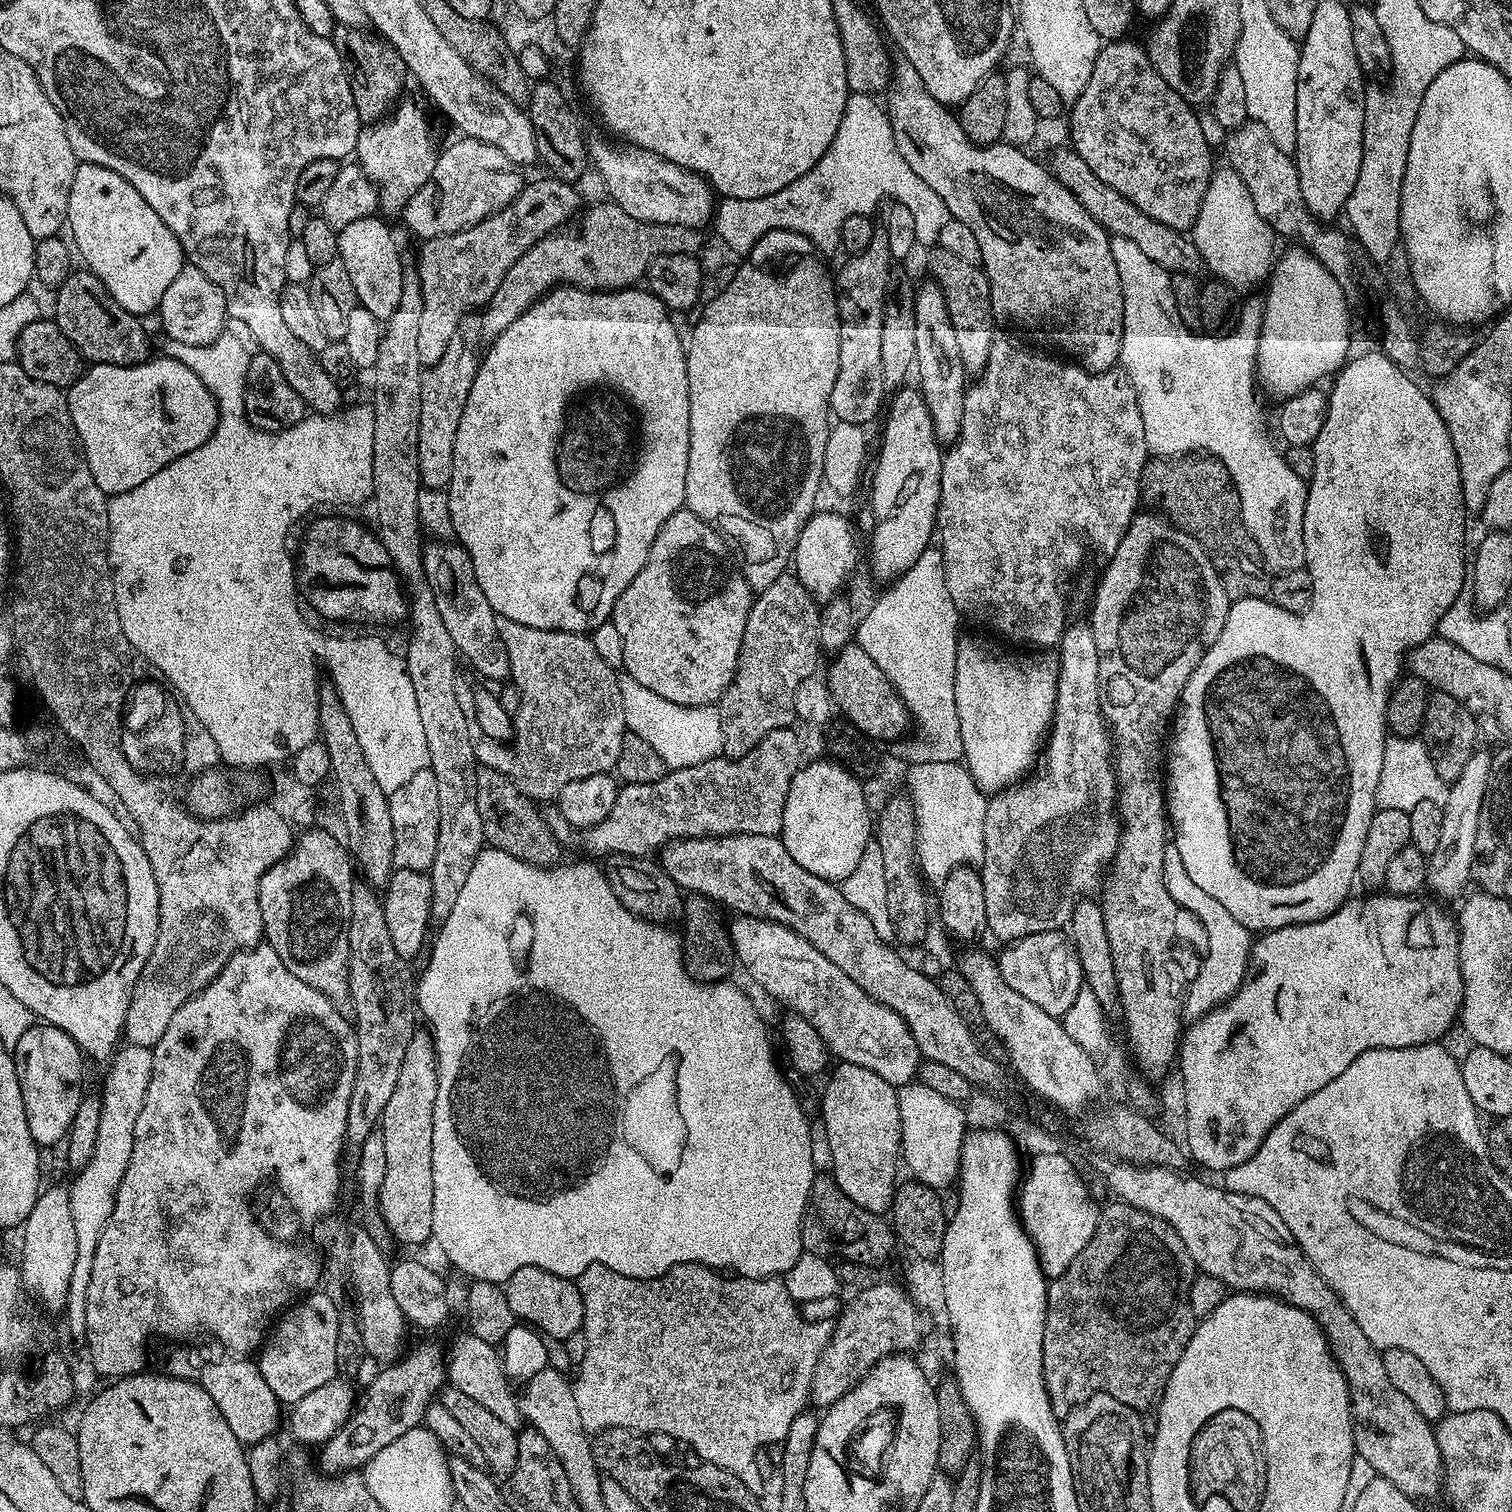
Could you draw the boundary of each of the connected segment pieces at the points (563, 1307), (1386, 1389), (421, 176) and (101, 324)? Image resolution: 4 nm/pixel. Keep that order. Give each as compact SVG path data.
M522 1266L522 1270L514 1270L514 1274L510 1274L502 1289L515 1319L545 1337L568 1342L575 1332L577 1335L583 1329L584 1299L579 1287L571 1280L550 1274L550 1270L542 1270L538 1266Z
M1123 1162L1109 1164L1112 1165L1105 1170L1104 1180L1108 1183L1109 1190L1116 1195L1113 1197L1117 1201L1132 1204L1138 1210L1146 1210L1165 1220L1178 1234L1178 1238L1182 1238L1184 1250L1190 1254L1190 1258L1203 1275L1218 1278L1225 1289L1275 1296L1315 1316L1321 1330L1324 1331L1324 1337L1332 1347L1332 1357L1338 1362L1348 1383L1356 1455L1366 1458L1378 1476L1386 1478L1386 1482L1394 1482L1394 1486L1398 1486L1398 1490L1402 1490L1402 1494L1406 1494L1411 1500L1424 1502L1427 1496L1432 1496L1435 1492L1439 1493L1443 1489L1444 1463L1442 1454L1438 1450L1433 1421L1427 1420L1418 1410L1418 1406L1414 1406L1414 1402L1410 1402L1410 1398L1406 1398L1406 1394L1402 1394L1402 1390L1398 1390L1398 1386L1390 1382L1390 1374L1386 1374L1381 1349L1375 1348L1370 1338L1362 1334L1362 1326L1358 1326L1354 1314L1346 1310L1346 1306L1328 1285L1326 1278L1322 1278L1322 1274L1314 1270L1304 1251L1287 1239L1284 1241L1276 1236L1267 1236L1262 1229L1255 1228L1244 1217L1243 1210L1228 1201L1229 1193L1223 1187L1215 1188L1204 1180L1183 1176L1185 1173L1180 1170Z
M406 100L397 103L384 119L364 124L356 143L355 163L375 184L381 213L403 213L406 202L410 202L412 195L434 174L436 165L438 144L432 141L428 116L414 101Z
M72 270L64 282L55 289L57 326L70 338L81 357L92 364L141 364L149 359L148 336L144 333L141 317L127 312L106 290L106 286L93 272Z

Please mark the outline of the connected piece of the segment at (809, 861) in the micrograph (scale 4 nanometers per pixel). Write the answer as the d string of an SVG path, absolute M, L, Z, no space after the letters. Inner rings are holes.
M831 758L823 759L801 763L794 774L790 794L786 794L786 810L782 814L782 839L786 850L790 850L790 858L794 858L802 870L810 870L810 874L818 874L823 880L843 882L854 873L868 841L873 839L874 812L868 809L865 785L856 779L854 773Z

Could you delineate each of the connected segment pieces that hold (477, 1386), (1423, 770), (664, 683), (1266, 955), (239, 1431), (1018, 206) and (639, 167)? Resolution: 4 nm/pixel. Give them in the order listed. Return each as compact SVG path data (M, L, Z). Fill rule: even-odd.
M471 1334L458 1337L453 1342L452 1349L448 1348L446 1352L446 1380L451 1387L474 1398L474 1402L482 1402L482 1406L486 1406L486 1410L490 1410L494 1418L506 1422L506 1426L513 1430L521 1427L522 1417L517 1393L508 1389L510 1379L504 1372L501 1353L493 1345Z
M1393 735L1385 739L1378 790L1375 791L1377 807L1398 809L1406 813L1422 801L1434 802L1443 807L1449 798L1448 785L1434 769L1423 739Z
M687 506L679 508L674 514L670 514L670 518L666 518L662 530L658 530L658 538L654 538L654 546L650 546L646 566L642 566L642 570L638 570L638 578L634 578L634 582L630 582L630 586L626 586L626 590L622 590L622 598L618 598L612 611L610 623L618 630L618 634L622 634L623 671L630 678L642 682L642 686L654 690L654 694L666 698L666 702L678 702L678 706L690 706L691 708L703 704L716 704L730 686L736 673L738 658L742 650L742 634L746 630L746 618L752 609L754 589L749 586L748 579L738 567L734 556L734 561L732 561L727 547L729 548L729 545L726 543L725 537L706 522L702 522L702 518L698 518L698 514L691 512Z
M1353 895L1345 900L1341 908L1334 910L1334 914L1321 920L1294 926L1282 926L1257 935L1248 959L1244 981L1238 986L1238 990L1223 1004L1217 1004L1212 1011L1201 1016L1199 1020L1189 1023L1183 1029L1178 1047L1178 1068L1180 1064L1180 1080L1184 1083L1184 1132L1188 1135L1186 1152L1191 1159L1193 1156L1202 1167L1209 1168L1210 1171L1217 1172L1217 1174L1223 1174L1229 1172L1234 1166L1246 1162L1258 1150L1266 1134L1270 1134L1272 1127L1285 1114L1294 1110L1298 1102L1310 1098L1310 1094L1322 1090L1326 1082L1334 1082L1334 1078L1338 1078L1338 1074L1342 1074L1342 1070L1346 1070L1350 1062L1366 1054L1366 1050L1435 1044L1445 1039L1443 1036L1451 1030L1452 1023L1457 1023L1464 1000L1463 976L1459 966L1460 934L1457 921L1452 916L1448 917L1436 905L1439 903L1432 898L1420 900L1424 898L1419 895L1364 895L1368 896Z
M207 1342L197 1348L180 1348L172 1356L171 1375L180 1376L184 1380L193 1380L218 1406L222 1418L226 1420L226 1426L238 1438L238 1442L245 1446L251 1446L262 1439L271 1437L276 1431L276 1423L281 1423L282 1405L276 1399L274 1390L266 1386L266 1378L262 1378L259 1367L252 1364L251 1359L235 1352L229 1352L219 1342Z
M900 58L893 63L890 91L887 93L887 96L888 104L886 100L886 111L890 118L890 126L894 130L894 142L898 154L902 154L902 158L906 158L906 166L910 166L910 170L914 170L914 174L918 174L918 178L922 178L922 182L926 182L926 186L930 186L930 190L934 190L934 194L938 194L938 198L942 198L942 202L946 202L946 210L949 217L970 226L971 233L974 234L974 238L977 240L978 247L981 250L980 264L984 269L985 276L988 277L988 284L990 286L993 317L999 323L1001 320L1002 323L1009 324L1010 327L1017 328L1018 331L1025 332L1028 336L1033 336L1037 340L1037 342L1035 341L1037 345L1047 346L1049 349L1057 348L1057 350L1052 349L1057 353L1065 352L1065 354L1060 354L1071 358L1081 368L1085 368L1090 373L1113 371L1117 367L1120 351L1122 350L1124 303L1122 302L1122 282L1118 282L1118 266L1114 266L1110 233L1098 222L1094 222L1094 218L1090 218L1090 214L1086 214L1082 204L1070 194L1070 190L1066 190L1056 180L1055 176L1052 175L1051 171L1041 161L1040 165L1038 161L1031 160L1024 153L1027 151L1023 147L1007 142L997 142L981 146L975 144L970 138L966 138L957 113L938 103L930 95L926 90L926 86L922 86L922 78L918 78L918 70L914 70L914 66L909 60Z
M596 136L593 140L591 137L587 146L591 163L600 171L600 180L611 203L626 210L630 218L638 218L638 222L699 229L713 223L718 200L703 176L650 150L604 136Z

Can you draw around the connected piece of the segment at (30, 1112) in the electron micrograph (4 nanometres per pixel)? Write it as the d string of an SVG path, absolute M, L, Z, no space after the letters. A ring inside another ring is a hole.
M33 1023L21 1036L16 1037L14 1059L18 1070L18 1086L22 1086L22 1106L26 1106L26 1126L30 1130L30 1138L38 1146L56 1144L65 1139L74 1122L74 1114L78 1114L78 1106L86 1095L84 1089L84 1063L79 1046L62 1030L53 1024Z

